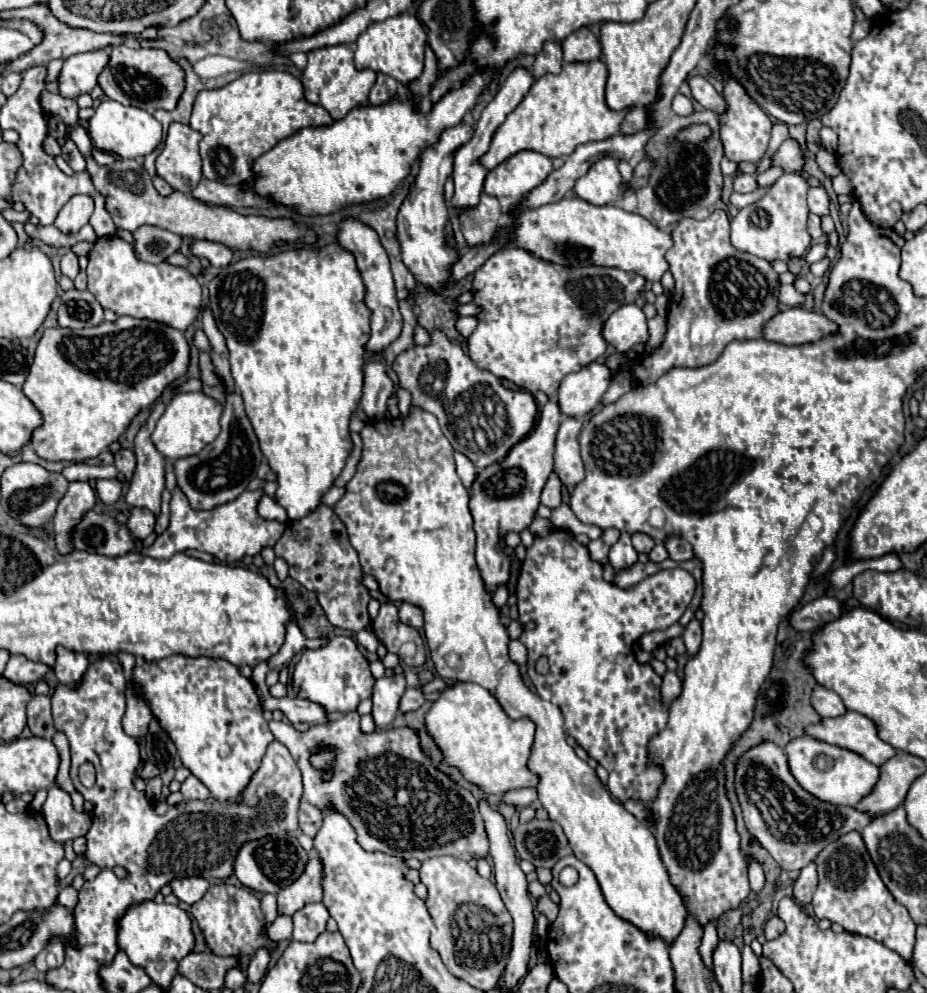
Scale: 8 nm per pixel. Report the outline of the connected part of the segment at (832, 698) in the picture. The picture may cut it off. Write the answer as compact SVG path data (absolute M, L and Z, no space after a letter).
M816 687L814 689L814 693L812 693L812 705L816 707L816 711L818 711L820 717L840 717L840 715L844 715L848 711L844 707L842 699L834 691L830 691L826 687Z

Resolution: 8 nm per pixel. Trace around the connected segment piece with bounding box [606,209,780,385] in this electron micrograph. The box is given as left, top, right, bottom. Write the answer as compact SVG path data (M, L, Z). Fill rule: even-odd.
M716 209L710 217L698 221L692 217L684 217L674 225L672 231L674 237L674 247L666 253L666 259L670 263L670 271L676 279L676 289L672 295L670 311L668 311L668 331L666 337L652 355L638 355L636 359L628 359L626 355L612 355L606 365L612 367L614 373L618 371L630 371L638 385L650 385L658 377L662 377L668 369L674 367L702 367L720 357L724 347L734 341L734 339L762 339L764 337L764 325L780 311L780 301L778 301L778 291L780 291L780 275L772 269L772 265L760 257L754 257L750 253L742 253L732 247L730 243L730 217L726 211ZM704 315L716 321L718 329L714 333L714 341L710 345L690 345L690 321L694 317Z

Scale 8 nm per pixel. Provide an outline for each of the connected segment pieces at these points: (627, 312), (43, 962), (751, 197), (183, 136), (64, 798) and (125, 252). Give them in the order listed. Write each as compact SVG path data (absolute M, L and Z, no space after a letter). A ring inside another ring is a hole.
M636 303L620 307L604 323L604 339L614 345L618 353L626 353L634 345L646 343L648 337L650 333L646 325L646 315Z
M52 937L48 945L40 951L40 955L34 959L34 965L38 971L48 971L54 967L60 967L64 963L64 943L60 937Z
M760 187L760 189L756 189L756 191L752 191L752 193L746 193L746 195L742 195L742 193L732 193L730 203L732 203L734 207L742 209L742 207L746 207L746 205L752 205L752 203L760 201L768 191L770 191L770 187Z
M172 123L164 141L164 149L156 157L158 175L176 191L190 193L202 179L202 163L198 155L200 133L182 123Z
M58 787L48 789L48 799L42 805L42 815L48 823L50 837L56 843L74 841L78 837L84 837L92 825L90 815L78 813L72 807L70 795Z
M120 237L96 239L88 255L88 291L98 299L104 309L116 315L128 315L136 319L150 319L186 331L200 313L202 291L200 283L188 269L168 263L146 263L138 257L134 247Z

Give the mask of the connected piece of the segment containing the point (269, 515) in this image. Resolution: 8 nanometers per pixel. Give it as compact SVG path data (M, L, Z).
M262 495L262 499L258 501L258 515L262 519L276 519L276 521L286 523L286 511L280 509L280 505L268 495Z

